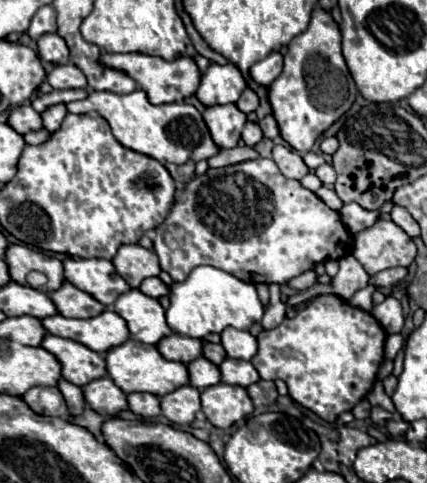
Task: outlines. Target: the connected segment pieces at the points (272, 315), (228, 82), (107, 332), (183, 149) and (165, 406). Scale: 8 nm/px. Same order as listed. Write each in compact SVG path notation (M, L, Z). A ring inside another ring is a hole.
M276 283L270 284L270 306L266 308L266 314L264 314L264 318L262 318L262 326L266 328L266 330L272 330L272 328L276 328L282 320L284 320L284 316L286 316L286 306L284 306L284 302L280 300L280 286Z
M210 64L210 68L202 74L202 82L196 92L196 98L204 106L232 104L238 102L246 86L248 84L244 82L240 70L234 64L226 64L226 66Z
M106 310L100 316L88 320L74 320L56 314L44 318L42 324L50 334L76 340L100 354L110 352L110 348L116 348L118 344L124 344L130 336L126 328L126 320L122 320L114 310Z
M90 90L88 96L80 102L70 102L68 112L72 114L96 114L102 116L110 128L114 138L140 154L152 156L160 162L184 164L186 160L208 160L218 152L218 146L212 142L210 132L200 116L200 112L186 102L160 104L154 106L148 102L146 92L134 90L130 94L114 94L114 92L98 92Z
M182 386L160 398L162 414L180 426L194 422L196 412L200 412L200 392L194 386Z

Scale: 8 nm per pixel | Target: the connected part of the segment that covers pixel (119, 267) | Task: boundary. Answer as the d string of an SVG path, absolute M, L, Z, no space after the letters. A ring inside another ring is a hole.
M140 244L132 246L122 246L118 254L114 256L112 264L116 266L116 272L132 286L138 288L142 280L158 276L160 274L160 264L158 256L152 250L142 248Z

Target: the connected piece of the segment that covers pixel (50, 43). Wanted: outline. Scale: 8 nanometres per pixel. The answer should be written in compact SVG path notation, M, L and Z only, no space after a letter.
M46 34L38 40L38 54L42 60L48 60L52 64L68 64L70 62L70 48L66 46L66 40L58 34Z

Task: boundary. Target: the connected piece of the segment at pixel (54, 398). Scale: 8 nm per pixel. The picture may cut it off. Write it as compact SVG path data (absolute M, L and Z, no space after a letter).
M36 386L22 396L26 404L43 416L68 416L68 408L57 387Z

